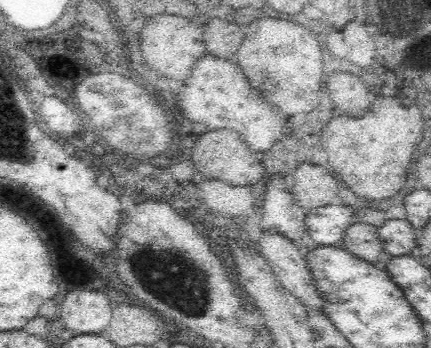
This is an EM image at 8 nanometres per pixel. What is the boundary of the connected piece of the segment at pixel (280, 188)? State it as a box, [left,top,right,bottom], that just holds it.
[262,177,307,242]

